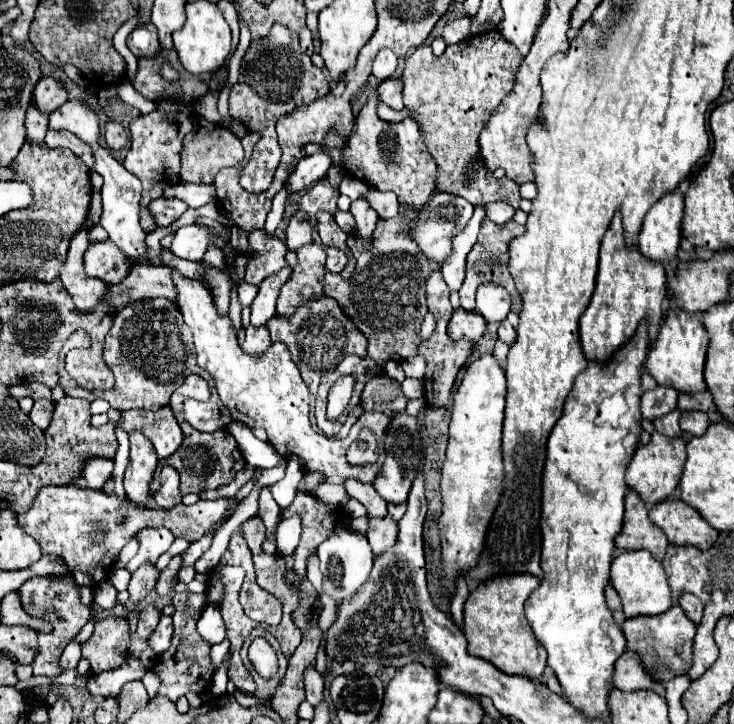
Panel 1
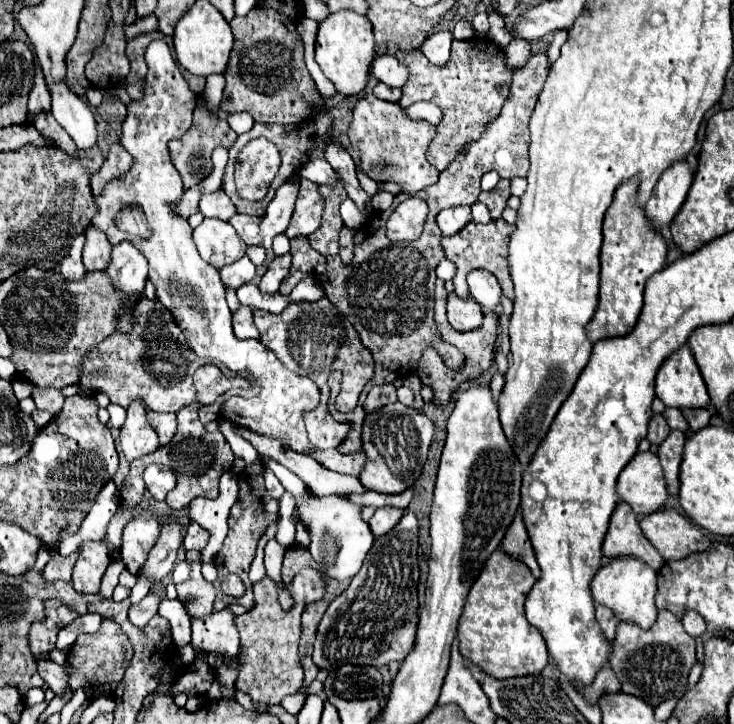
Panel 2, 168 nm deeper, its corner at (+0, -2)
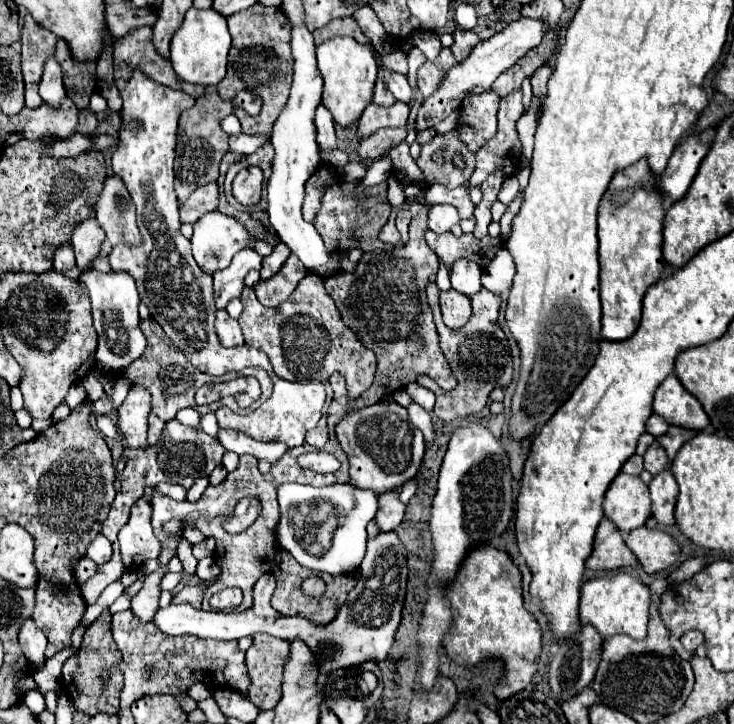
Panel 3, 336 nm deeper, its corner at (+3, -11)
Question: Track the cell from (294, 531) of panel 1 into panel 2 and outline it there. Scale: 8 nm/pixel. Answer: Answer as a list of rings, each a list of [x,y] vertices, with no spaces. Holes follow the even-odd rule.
[[[240,429],[240,435],[246,441],[250,441],[258,453],[276,459],[278,463],[288,467],[294,475],[298,475],[304,481],[308,495],[314,499],[320,499],[326,495],[340,495],[340,491],[344,495],[366,493],[366,487],[360,483],[358,477],[328,471],[320,463],[316,463],[312,457],[300,455],[296,451],[288,451],[286,447],[282,447],[282,443],[276,443],[276,439],[264,439],[262,435],[254,435],[254,431],[248,431],[248,429]]]

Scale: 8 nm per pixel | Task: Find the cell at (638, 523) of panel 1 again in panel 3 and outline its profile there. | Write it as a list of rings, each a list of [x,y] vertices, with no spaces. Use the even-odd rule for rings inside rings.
[[[603,518],[595,532],[595,546],[585,562],[589,570],[615,570],[615,568],[627,568],[637,566],[637,558],[627,548],[621,532],[611,524],[607,518]]]

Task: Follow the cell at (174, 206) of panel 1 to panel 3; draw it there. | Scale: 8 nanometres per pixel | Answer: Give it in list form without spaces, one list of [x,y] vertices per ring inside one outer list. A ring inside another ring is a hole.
[[[215,182],[197,188],[197,190],[187,198],[187,202],[181,204],[181,222],[193,224],[193,222],[197,222],[205,212],[217,210],[217,196],[219,196],[219,188],[217,188]]]

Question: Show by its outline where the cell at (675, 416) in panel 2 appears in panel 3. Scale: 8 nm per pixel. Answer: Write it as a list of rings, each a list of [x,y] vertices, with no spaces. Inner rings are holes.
[[[651,414],[649,420],[645,422],[645,430],[647,430],[649,434],[653,434],[655,438],[657,438],[657,436],[663,436],[667,428],[669,428],[669,424],[665,424],[665,420],[663,420],[661,416],[657,416],[657,414]]]

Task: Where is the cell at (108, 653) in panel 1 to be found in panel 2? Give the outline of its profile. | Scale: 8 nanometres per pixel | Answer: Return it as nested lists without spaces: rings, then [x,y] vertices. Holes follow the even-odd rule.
[[[102,619],[102,625],[96,633],[84,633],[78,635],[76,643],[68,651],[68,673],[70,673],[70,687],[84,687],[88,693],[88,699],[96,699],[102,695],[112,695],[116,691],[116,685],[122,681],[124,671],[128,669],[132,661],[132,643],[124,635],[124,631],[112,621]]]

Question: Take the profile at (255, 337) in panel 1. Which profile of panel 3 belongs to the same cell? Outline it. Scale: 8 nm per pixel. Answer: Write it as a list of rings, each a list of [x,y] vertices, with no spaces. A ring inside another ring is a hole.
[[[217,310],[217,318],[215,318],[215,332],[217,338],[223,346],[237,346],[243,344],[243,336],[241,336],[241,326],[237,320],[233,320],[227,310]]]

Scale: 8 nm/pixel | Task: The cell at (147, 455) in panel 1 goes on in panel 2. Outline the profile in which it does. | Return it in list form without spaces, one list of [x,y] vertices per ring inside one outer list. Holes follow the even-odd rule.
[[[132,403],[132,407],[128,409],[126,423],[120,431],[120,445],[128,463],[138,457],[150,455],[160,447],[156,431],[146,421],[146,411],[142,403]]]

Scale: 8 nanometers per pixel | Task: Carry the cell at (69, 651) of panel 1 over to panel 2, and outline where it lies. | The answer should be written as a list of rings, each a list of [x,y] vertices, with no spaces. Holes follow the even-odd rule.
[[[42,661],[38,663],[38,673],[54,691],[54,695],[64,695],[64,691],[68,689],[68,671],[64,665],[58,665],[54,661]]]

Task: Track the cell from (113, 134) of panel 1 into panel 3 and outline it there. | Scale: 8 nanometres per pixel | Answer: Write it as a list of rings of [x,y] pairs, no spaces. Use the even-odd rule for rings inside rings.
[[[117,176],[105,180],[95,218],[105,230],[105,240],[101,244],[99,256],[91,262],[89,268],[109,272],[109,254],[117,244],[141,244],[141,234],[137,232],[135,224],[133,200],[129,200],[129,192],[121,180],[117,180]]]

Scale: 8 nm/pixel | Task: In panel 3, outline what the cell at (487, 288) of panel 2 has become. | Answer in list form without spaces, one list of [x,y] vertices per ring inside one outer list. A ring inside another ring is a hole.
[[[455,260],[449,272],[451,286],[465,296],[473,296],[481,290],[481,266],[471,260]]]

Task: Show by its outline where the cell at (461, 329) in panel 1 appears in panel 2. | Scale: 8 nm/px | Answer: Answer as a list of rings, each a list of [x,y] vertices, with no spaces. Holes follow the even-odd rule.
[[[456,293],[448,295],[448,323],[456,331],[472,331],[482,325],[484,313],[474,299],[460,299]]]

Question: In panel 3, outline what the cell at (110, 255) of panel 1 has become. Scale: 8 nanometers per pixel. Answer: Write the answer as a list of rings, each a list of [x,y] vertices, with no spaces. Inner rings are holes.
[[[87,218],[83,222],[77,224],[77,228],[73,230],[71,236],[71,246],[75,250],[75,258],[77,258],[77,268],[83,272],[89,268],[91,260],[99,254],[101,242],[105,238],[105,232],[101,230],[101,226],[97,224],[95,218]]]

